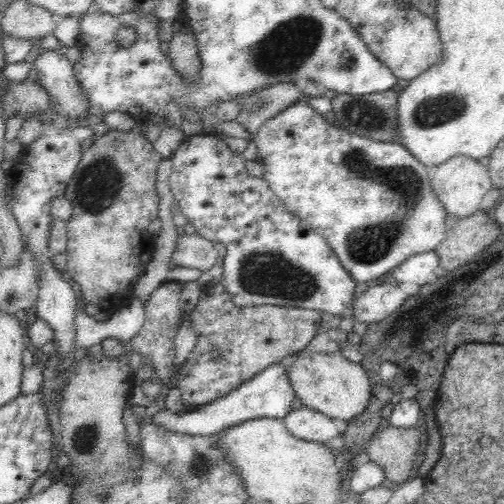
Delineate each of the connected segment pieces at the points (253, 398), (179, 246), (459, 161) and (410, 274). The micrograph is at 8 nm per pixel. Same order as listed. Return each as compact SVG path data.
M280 363L266 367L232 392L228 392L226 396L222 396L222 398L217 398L208 404L190 407L181 416L166 409L152 417L153 422L161 424L167 430L206 437L216 435L218 432L222 432L222 430L238 423L242 424L242 421L247 419L264 417L283 419L292 410L294 397L294 389L290 386L290 381L286 379L286 365Z
M182 234L177 239L171 260L176 266L197 268L204 272L217 263L218 252L212 242L198 235Z
M464 155L453 156L431 169L430 180L432 191L447 215L462 219L478 212L486 193L494 188L488 169L480 164L480 160L476 161Z
M433 251L410 256L394 268L392 276L396 282L414 282L418 286L434 282L430 274L434 276L440 272L438 259Z

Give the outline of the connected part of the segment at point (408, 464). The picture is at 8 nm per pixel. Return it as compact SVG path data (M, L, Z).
M383 425L365 445L368 460L382 469L392 483L403 483L414 471L420 433L414 427L396 428Z

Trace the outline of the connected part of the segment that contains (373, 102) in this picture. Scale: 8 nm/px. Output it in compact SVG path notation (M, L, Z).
M392 89L382 90L354 96L351 94L337 94L331 100L331 119L341 122L341 126L348 132L375 141L395 142L396 140L396 100L398 94Z

